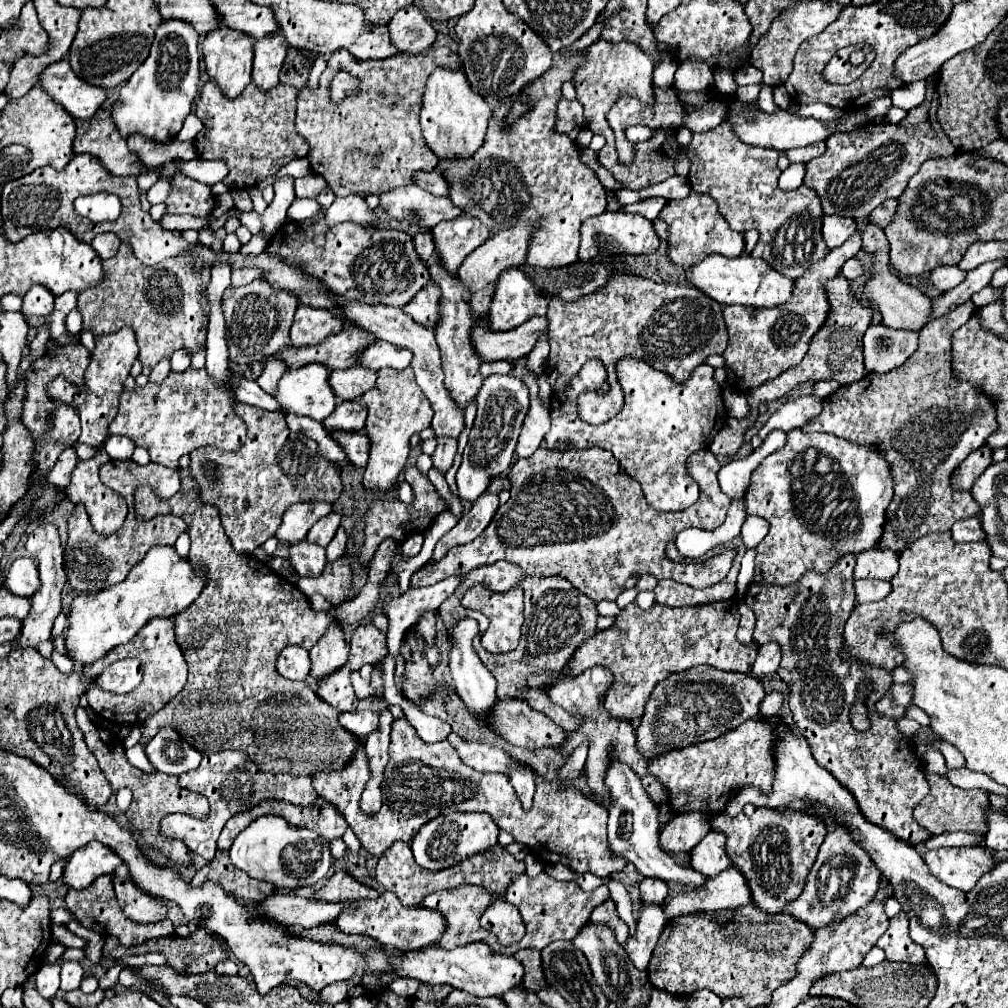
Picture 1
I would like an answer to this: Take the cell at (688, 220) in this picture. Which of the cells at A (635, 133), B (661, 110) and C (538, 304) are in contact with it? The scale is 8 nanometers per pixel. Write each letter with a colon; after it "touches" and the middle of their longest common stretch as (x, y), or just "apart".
A: apart
B: apart
C: apart

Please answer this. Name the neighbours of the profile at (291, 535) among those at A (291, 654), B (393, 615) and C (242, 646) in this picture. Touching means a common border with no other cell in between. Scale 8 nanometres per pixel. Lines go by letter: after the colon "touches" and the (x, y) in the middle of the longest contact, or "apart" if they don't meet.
A: apart
B: apart
C: apart

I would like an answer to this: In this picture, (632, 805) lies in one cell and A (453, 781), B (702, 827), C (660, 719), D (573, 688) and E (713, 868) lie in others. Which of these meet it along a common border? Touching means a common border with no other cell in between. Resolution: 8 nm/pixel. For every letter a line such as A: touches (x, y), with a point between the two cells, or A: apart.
A: touches (607, 838)
B: touches (660, 845)
C: apart
D: touches (633, 771)
E: touches (697, 872)

